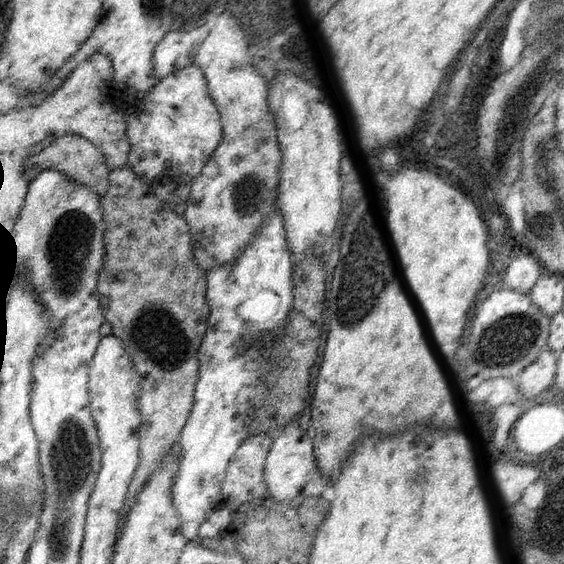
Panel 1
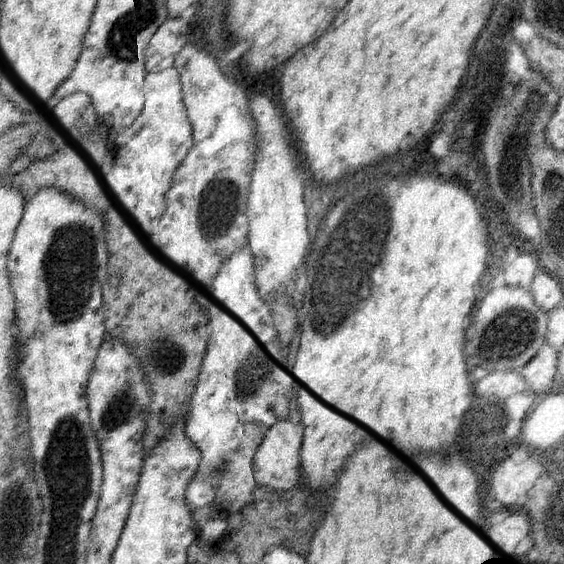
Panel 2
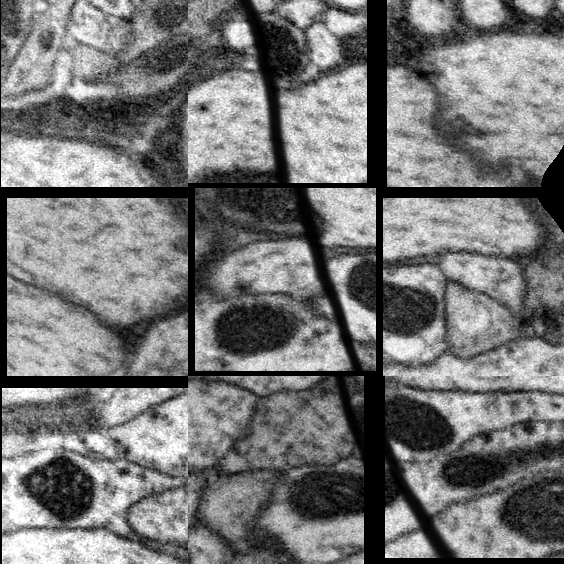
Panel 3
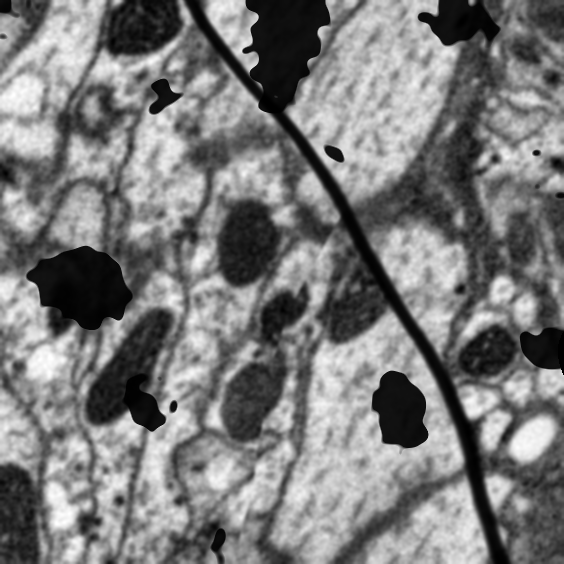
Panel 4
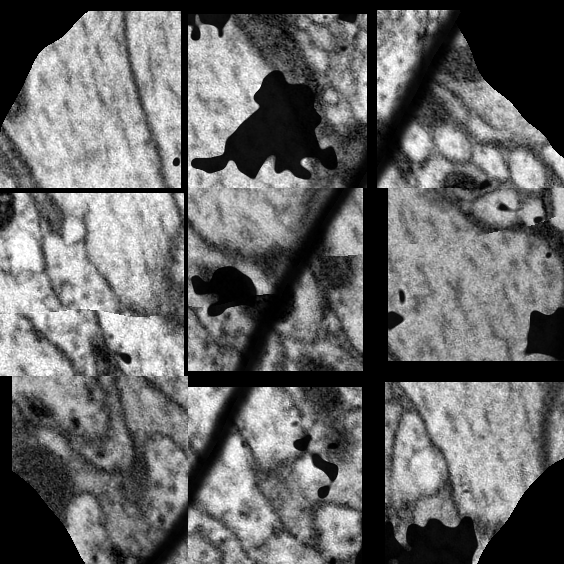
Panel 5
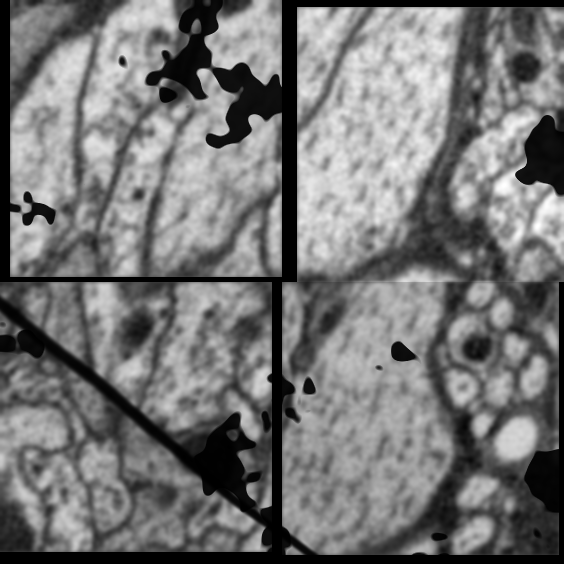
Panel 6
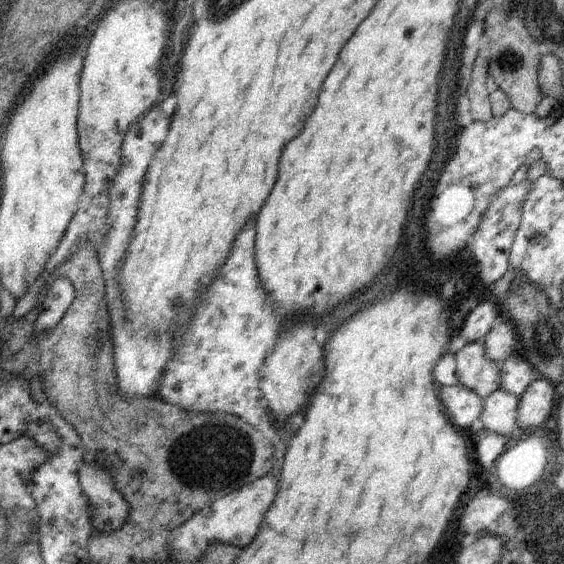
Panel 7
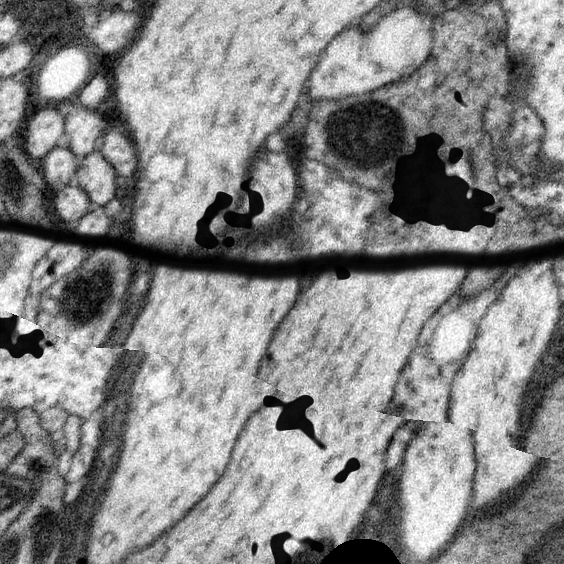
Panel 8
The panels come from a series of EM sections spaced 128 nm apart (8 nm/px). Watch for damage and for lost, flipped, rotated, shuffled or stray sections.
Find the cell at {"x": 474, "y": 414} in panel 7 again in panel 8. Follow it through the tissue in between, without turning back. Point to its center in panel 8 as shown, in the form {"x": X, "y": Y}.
{"x": 119, "y": 150}

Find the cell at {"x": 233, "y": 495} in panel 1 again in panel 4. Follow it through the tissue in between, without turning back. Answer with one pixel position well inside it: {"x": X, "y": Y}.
{"x": 210, "y": 469}

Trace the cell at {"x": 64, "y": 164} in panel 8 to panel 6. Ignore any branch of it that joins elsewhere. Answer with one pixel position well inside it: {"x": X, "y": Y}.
{"x": 515, "y": 347}

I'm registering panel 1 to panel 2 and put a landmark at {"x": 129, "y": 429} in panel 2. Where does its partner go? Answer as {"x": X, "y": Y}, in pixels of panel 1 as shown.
{"x": 130, "y": 421}

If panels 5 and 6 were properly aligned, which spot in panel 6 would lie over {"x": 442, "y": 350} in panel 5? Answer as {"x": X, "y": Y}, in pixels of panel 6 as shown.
{"x": 312, "y": 441}

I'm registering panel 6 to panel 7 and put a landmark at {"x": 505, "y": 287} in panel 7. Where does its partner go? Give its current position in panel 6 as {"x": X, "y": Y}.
{"x": 517, "y": 281}

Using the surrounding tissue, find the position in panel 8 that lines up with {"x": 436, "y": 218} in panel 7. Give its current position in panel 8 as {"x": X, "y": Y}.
{"x": 109, "y": 308}

